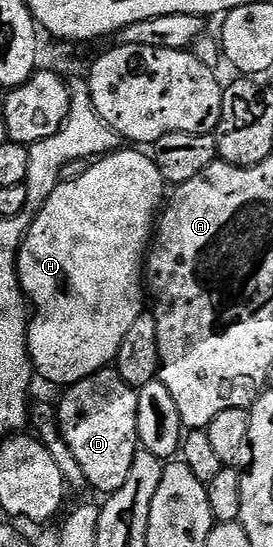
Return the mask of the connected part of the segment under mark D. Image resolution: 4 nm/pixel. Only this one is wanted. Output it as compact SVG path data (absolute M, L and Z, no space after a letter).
M117 369L98 370L65 391L62 403L56 406L58 429L68 444L76 464L80 464L87 487L99 490L102 496L124 488L132 460L138 455L138 390L129 386Z

